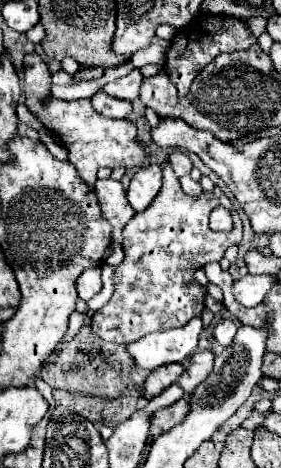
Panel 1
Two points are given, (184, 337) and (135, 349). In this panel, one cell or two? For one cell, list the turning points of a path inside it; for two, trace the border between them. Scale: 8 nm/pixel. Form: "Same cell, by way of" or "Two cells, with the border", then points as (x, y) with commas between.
Same cell, by way of (160, 348)

